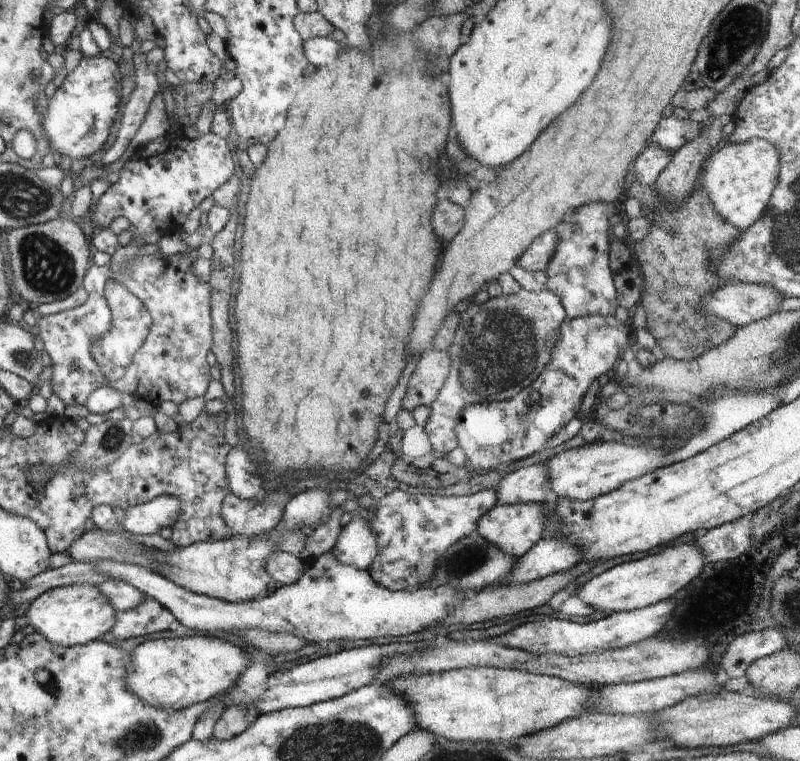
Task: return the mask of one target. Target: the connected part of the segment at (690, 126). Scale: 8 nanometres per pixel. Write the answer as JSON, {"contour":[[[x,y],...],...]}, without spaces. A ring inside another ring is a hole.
{"contour":[[[673,115],[662,117],[657,129],[650,138],[651,144],[656,144],[670,154],[675,153],[681,146],[694,140],[702,131],[701,124],[691,119],[675,118]]]}

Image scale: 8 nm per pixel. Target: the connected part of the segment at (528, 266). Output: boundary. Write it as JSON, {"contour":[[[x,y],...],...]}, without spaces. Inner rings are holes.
{"contour":[[[550,229],[536,237],[526,252],[517,260],[517,265],[530,272],[544,270],[556,250],[560,249],[557,242],[559,234],[557,229]]]}

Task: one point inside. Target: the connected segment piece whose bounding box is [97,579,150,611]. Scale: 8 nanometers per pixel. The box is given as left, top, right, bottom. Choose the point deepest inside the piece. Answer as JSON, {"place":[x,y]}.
{"place":[122,596]}

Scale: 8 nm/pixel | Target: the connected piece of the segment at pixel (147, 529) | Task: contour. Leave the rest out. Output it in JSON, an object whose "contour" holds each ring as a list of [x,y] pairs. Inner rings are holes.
{"contour":[[[162,495],[153,498],[152,501],[142,505],[134,505],[125,510],[122,520],[122,530],[130,536],[138,536],[142,539],[151,539],[166,526],[171,526],[180,520],[180,512],[184,513],[184,504],[180,499],[172,495]]]}

